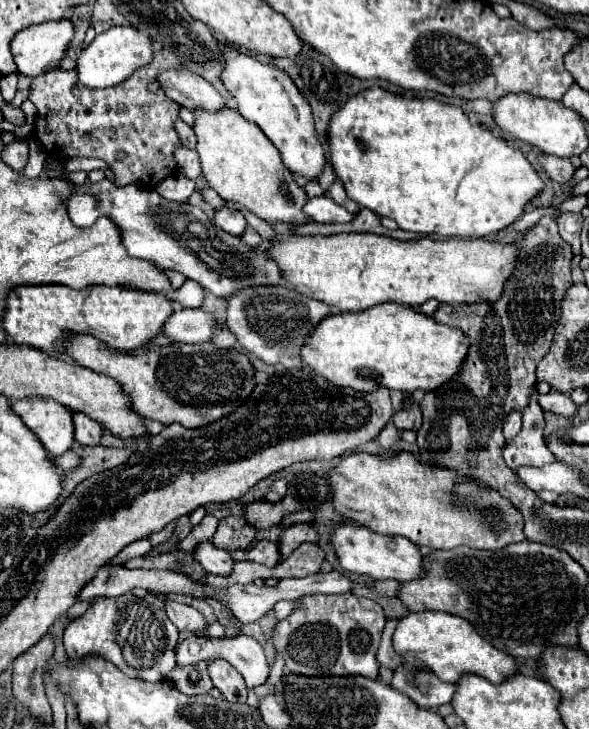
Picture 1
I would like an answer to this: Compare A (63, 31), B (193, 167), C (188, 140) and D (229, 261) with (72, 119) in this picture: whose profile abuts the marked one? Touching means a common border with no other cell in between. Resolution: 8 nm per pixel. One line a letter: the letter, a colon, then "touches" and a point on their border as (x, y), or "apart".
A: touches (43, 74)
B: touches (174, 158)
C: touches (176, 132)
D: touches (134, 183)

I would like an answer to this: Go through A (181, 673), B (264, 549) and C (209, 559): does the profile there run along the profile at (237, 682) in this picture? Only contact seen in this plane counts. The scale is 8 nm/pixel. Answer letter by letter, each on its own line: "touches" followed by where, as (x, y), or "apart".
A: touches (209, 675)
B: apart
C: apart

